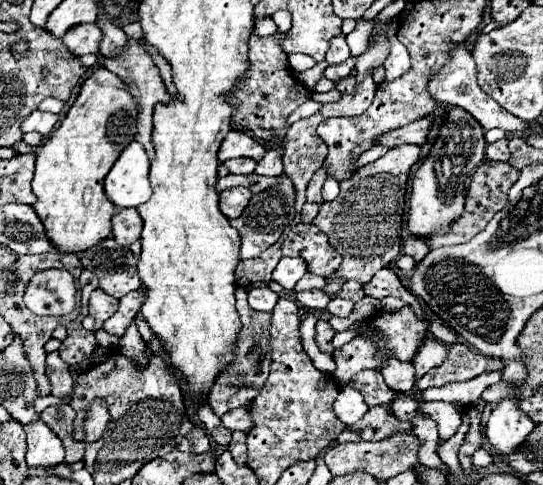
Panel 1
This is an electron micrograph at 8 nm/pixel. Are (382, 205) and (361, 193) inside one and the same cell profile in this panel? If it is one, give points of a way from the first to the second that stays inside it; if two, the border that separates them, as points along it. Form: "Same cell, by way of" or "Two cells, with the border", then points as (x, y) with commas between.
Same cell, by way of (374, 192)

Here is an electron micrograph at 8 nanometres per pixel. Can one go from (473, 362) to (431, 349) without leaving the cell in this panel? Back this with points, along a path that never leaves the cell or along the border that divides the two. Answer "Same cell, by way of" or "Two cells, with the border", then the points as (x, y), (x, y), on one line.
Two cells, with the border (416, 381), (421, 379), (429, 369), (439, 367), (445, 361), (448, 346)

